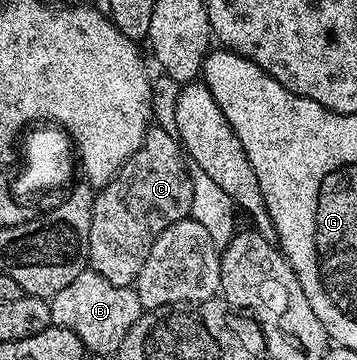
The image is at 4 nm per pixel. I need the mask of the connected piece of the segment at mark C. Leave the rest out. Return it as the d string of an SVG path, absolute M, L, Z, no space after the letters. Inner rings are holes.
M152 125L137 152L125 160L115 179L95 195L87 253L90 269L105 276L109 284L134 287L157 236L177 224L177 220L188 217L191 204L193 180L185 150L176 135Z

